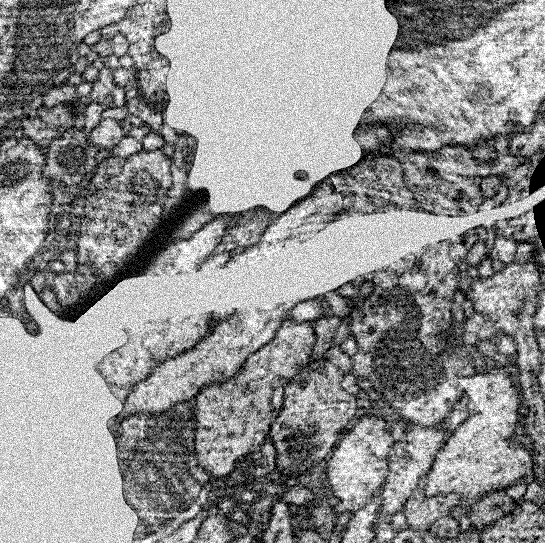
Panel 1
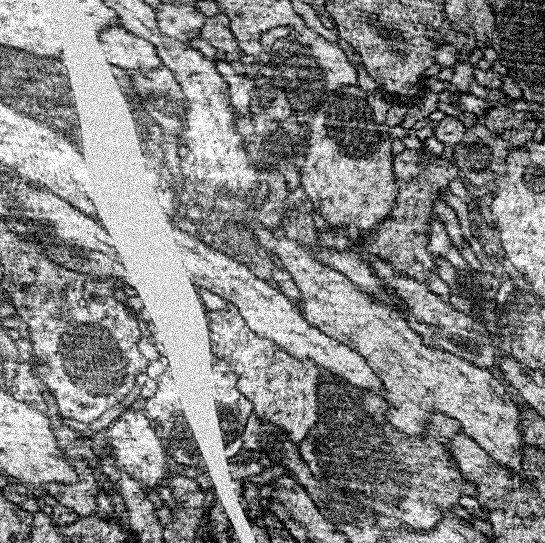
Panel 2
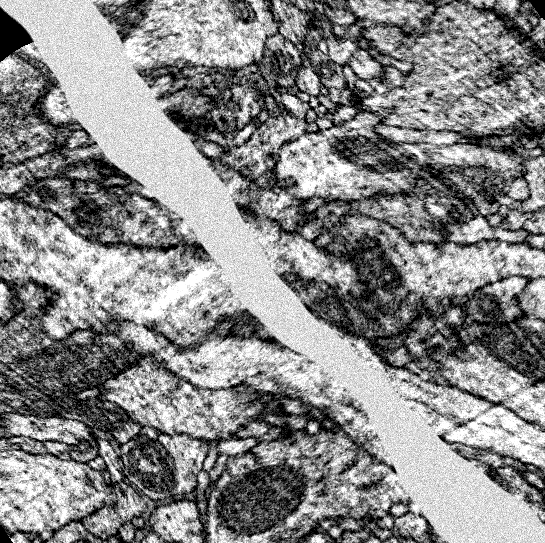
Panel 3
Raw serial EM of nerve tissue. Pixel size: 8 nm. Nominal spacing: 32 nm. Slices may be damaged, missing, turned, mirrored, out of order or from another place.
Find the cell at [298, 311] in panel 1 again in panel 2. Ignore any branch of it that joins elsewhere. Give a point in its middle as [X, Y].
[215, 304]

